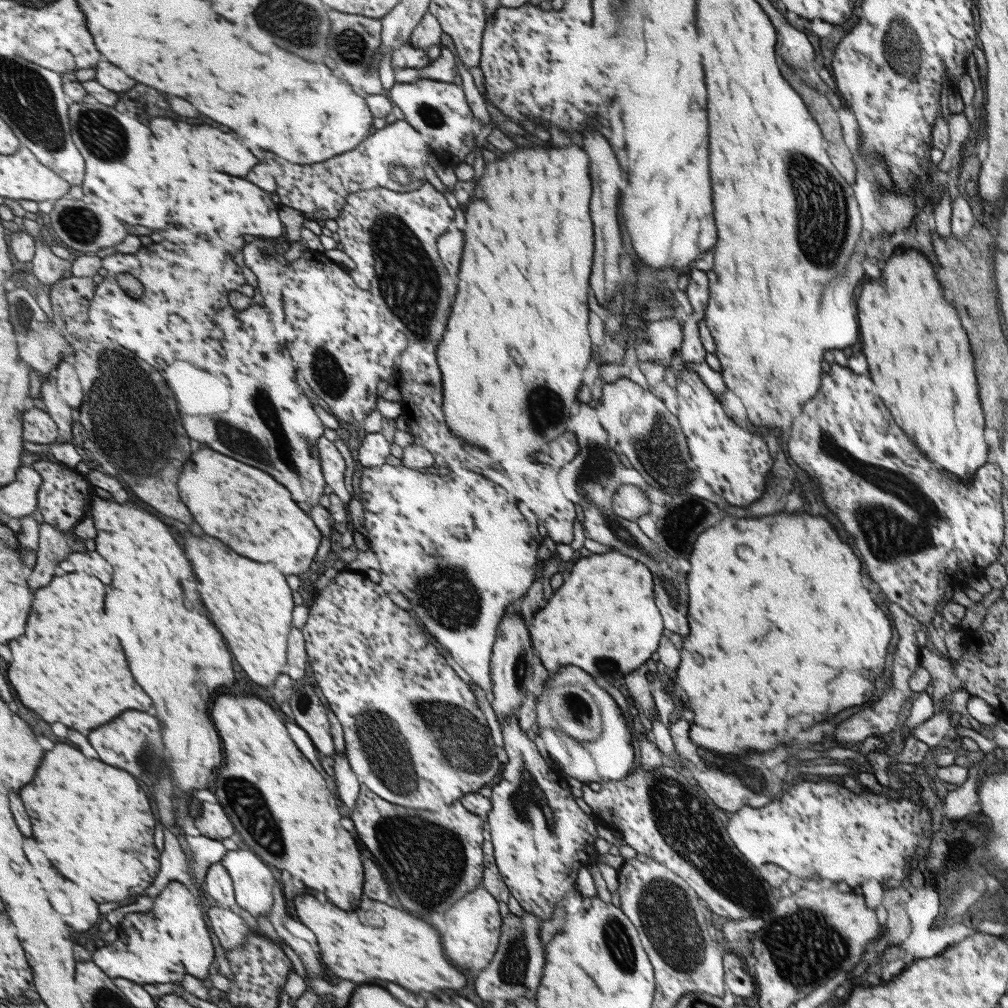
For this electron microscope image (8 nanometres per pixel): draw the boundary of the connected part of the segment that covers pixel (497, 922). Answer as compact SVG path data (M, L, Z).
M481 884L464 896L456 908L444 913L444 922L446 931L442 934L442 940L446 940L446 952L450 952L450 960L462 970L469 970L473 974L482 972L490 964L500 940L503 922L497 900Z

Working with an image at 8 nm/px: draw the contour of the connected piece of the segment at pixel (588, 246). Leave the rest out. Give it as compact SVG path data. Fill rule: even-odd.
M536 146L536 148L526 148L526 150L514 150L512 154L506 154L506 158L500 158L492 164L488 164L482 180L478 182L478 186L474 188L474 194L472 200L480 210L486 206L486 210L490 210L490 220L492 224L480 224L480 216L474 216L474 210L468 210L468 206L464 206L462 211L466 210L466 228L462 232L466 234L466 246L464 246L464 256L462 256L462 264L460 264L460 272L458 272L458 300L454 300L454 316L450 316L450 332L446 332L446 340L442 340L442 372L446 372L446 416L445 420L450 420L450 429L460 436L462 440L465 440L468 444L479 446L483 450L487 450L488 454L492 456L502 456L502 460L506 456L516 456L516 458L522 458L522 456L534 456L536 452L542 452L548 448L551 440L562 436L566 432L568 427L568 420L571 419L572 404L576 402L576 394L582 386L582 380L584 380L584 370L592 358L592 340L590 340L590 332L588 332L588 280L590 280L590 272L592 272L592 254L594 254L594 230L592 230L592 220L590 220L590 194L592 194L592 182L590 182L590 170L588 170L590 162L588 162L588 156L584 150L580 148L562 148L562 150L548 150L548 148L542 148L542 146Z

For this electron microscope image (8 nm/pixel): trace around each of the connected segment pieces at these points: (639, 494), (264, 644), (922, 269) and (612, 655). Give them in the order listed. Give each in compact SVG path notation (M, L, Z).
M624 484L613 497L613 508L618 516L636 521L643 514L653 515L655 505L640 487Z
M190 536L188 538L188 556L194 558L194 568L200 578L202 596L206 600L206 606L210 608L214 622L218 628L222 628L226 640L230 642L230 648L234 656L238 656L238 662L244 666L244 670L250 674L252 680L256 680L262 686L274 687L279 676L285 673L289 666L290 639L294 628L294 590L288 582L288 575L274 563L260 564L256 560L250 560L236 550L232 550L228 544L214 536Z
M913 248L907 250L904 254L890 256L882 276L862 288L857 307L862 352L870 364L874 384L878 384L878 392L882 392L886 408L894 412L897 424L902 424L902 428L910 432L910 440L918 444L918 448L922 448L934 464L966 480L974 476L974 472L988 460L984 414L978 398L970 340L956 308L944 300L944 292L936 280L932 264L920 251Z
M613 549L606 554L580 558L574 564L570 576L564 580L564 586L550 598L548 606L536 612L534 622L530 624L530 636L534 648L538 650L538 658L542 660L550 676L554 676L554 672L558 672L562 666L574 666L574 662L594 678L610 672L628 674L640 668L658 650L664 624L654 604L652 573L642 562L636 560L636 557L625 556Z

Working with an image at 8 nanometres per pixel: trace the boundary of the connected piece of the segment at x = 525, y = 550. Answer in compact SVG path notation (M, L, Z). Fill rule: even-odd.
M384 463L382 466L373 466L368 468L363 466L362 482L360 488L360 498L364 506L364 524L366 524L366 538L368 539L370 550L378 557L380 564L380 573L385 582L389 582L394 588L400 591L413 604L414 616L426 624L428 632L448 650L448 654L470 674L470 678L486 692L490 692L492 682L490 682L490 658L492 658L492 646L496 640L497 630L502 621L502 616L506 612L506 606L518 600L528 592L528 588L534 582L534 570L536 570L536 558L538 558L539 543L536 542L530 526L524 522L524 516L520 514L516 504L506 502L506 490L502 490L498 483L488 482L480 474L474 474L474 471L468 472L468 476L454 474L453 470L448 470L446 476L436 476L436 474L420 474L417 469L412 469L408 465L393 466Z

